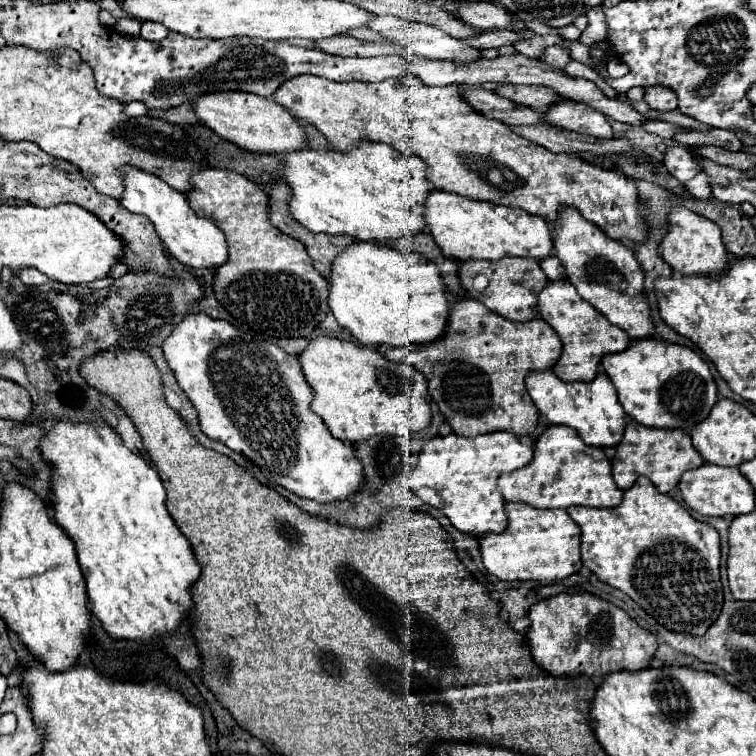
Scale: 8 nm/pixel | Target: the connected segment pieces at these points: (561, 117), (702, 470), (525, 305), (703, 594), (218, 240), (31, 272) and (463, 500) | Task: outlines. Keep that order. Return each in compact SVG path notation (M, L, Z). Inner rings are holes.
M561 100L551 110L545 114L547 122L563 128L563 130L573 130L579 134L589 134L595 138L613 138L613 130L599 110L575 102L575 100Z
M701 464L697 470L687 470L679 480L679 490L689 508L703 516L737 516L755 510L755 494L751 484L737 468L723 468L715 464Z
M501 258L497 262L479 262L479 260L463 262L459 268L459 280L461 286L469 292L469 296L483 302L495 314L509 320L525 322L535 318L535 294L539 294L543 282L547 282L547 276L543 274L535 258ZM477 276L487 278L487 286L483 290L475 286Z
M639 476L637 482L623 492L623 500L615 508L571 506L567 514L581 528L581 560L601 582L623 590L649 616L671 632L703 636L715 622L723 606L723 586L719 578L719 534L707 522L695 520L677 500L661 494L651 480Z
M127 164L121 168L121 172L123 172L125 190L119 202L127 210L135 214L143 214L153 222L157 236L161 238L161 244L177 262L191 268L217 268L223 262L227 262L227 244L225 244L223 232L215 224L211 224L211 220L199 218L189 208L187 198L183 194L167 186L161 178L149 172L143 172L141 168Z
M23 268L19 270L19 278L23 280L23 284L27 286L41 286L45 284L49 278L45 274L41 274L37 268Z
M487 432L479 436L435 436L421 446L419 464L411 472L411 490L429 506L439 508L451 524L471 536L485 534L487 530L503 530L505 498L497 490L497 476L517 470L531 462L533 448L519 442L511 432Z

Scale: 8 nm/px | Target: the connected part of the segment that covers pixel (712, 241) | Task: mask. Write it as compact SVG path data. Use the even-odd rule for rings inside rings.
M671 208L667 214L669 228L663 240L659 242L661 258L681 274L719 274L727 268L729 254L721 240L721 230L715 222L687 210L687 208Z

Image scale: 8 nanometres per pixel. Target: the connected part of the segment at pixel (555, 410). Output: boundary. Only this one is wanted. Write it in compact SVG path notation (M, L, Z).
M533 370L525 378L525 386L539 414L543 414L549 424L563 424L575 428L585 444L599 448L615 446L623 436L627 416L623 406L619 406L615 388L611 386L607 374L597 374L591 382L563 382L551 370Z

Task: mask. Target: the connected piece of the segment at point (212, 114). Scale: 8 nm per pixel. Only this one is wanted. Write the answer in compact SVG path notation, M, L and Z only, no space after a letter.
M207 92L193 100L191 104L197 118L209 126L217 136L241 146L249 152L267 152L267 154L279 154L279 152L291 152L297 148L307 146L305 132L295 122L293 114L279 106L271 98L263 98L251 92Z

